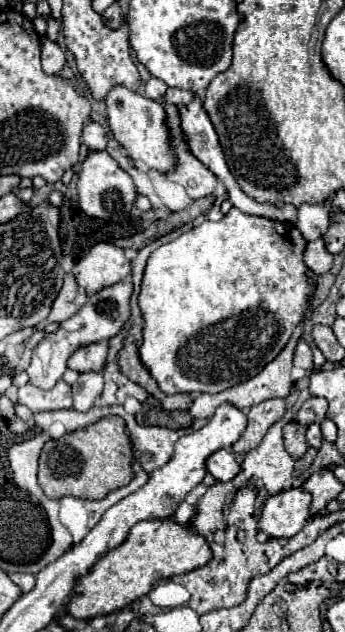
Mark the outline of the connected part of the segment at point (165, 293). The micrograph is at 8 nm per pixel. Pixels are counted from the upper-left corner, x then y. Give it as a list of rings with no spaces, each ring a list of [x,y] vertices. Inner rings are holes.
[[[231,208],[223,220],[205,220],[149,256],[139,292],[139,308],[145,320],[139,358],[165,394],[223,392],[257,376],[283,350],[295,326],[303,320],[307,298],[313,292],[313,284],[305,278],[305,244],[291,224],[247,216]]]

